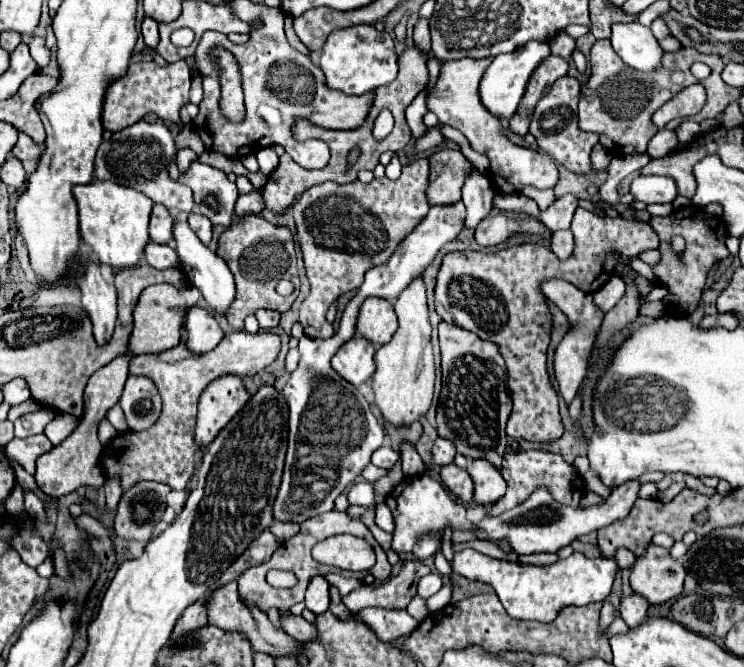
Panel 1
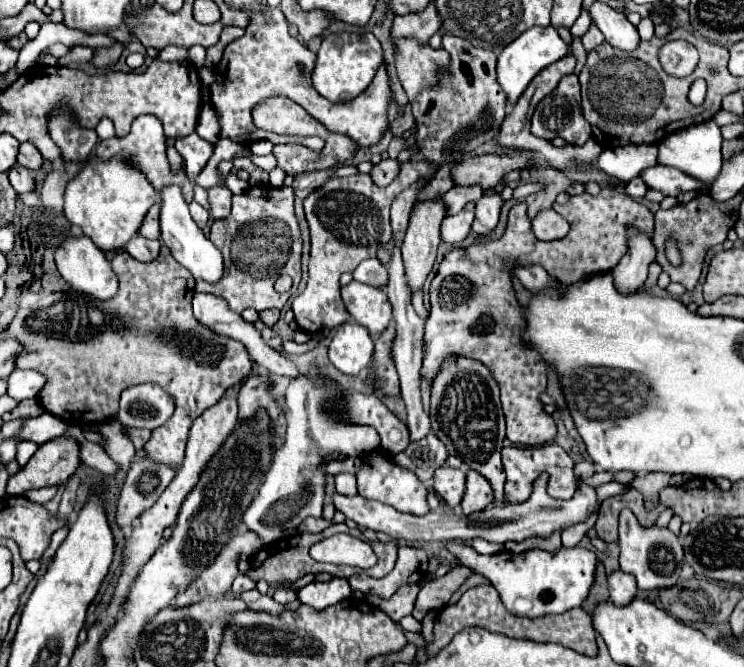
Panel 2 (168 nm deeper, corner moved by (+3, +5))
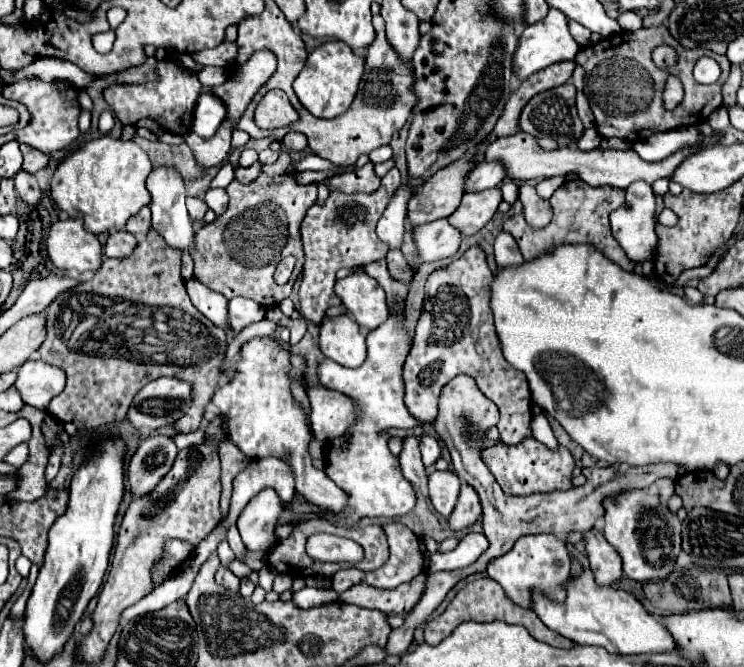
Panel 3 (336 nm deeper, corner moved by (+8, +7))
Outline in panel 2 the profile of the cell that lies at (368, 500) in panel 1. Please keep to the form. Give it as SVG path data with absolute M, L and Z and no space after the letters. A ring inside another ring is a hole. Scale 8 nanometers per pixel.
M338 472L334 476L334 482L336 482L336 492L340 492L344 496L354 496L358 492L354 486L354 474L350 474L350 472Z

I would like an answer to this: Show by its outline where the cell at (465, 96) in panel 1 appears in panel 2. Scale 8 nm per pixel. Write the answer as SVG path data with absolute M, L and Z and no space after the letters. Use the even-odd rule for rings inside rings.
M392 38L392 42L394 42L394 66L398 80L402 82L408 98L414 100L414 96L420 90L432 86L432 82L438 80L438 66L446 66L448 54L446 50L434 50L430 44L422 44L416 38Z

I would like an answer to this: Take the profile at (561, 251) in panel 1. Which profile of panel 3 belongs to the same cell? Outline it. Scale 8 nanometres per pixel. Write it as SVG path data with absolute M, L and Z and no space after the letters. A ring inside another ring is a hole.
M523 184L519 188L519 200L523 202L525 220L531 224L531 228L539 230L539 228L545 228L551 222L553 212L551 212L549 202L541 200L531 184Z

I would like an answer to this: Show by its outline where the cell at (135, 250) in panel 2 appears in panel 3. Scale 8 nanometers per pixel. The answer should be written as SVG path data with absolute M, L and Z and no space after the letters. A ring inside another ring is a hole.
M113 232L105 244L105 256L123 258L133 254L133 246L137 246L137 238L129 232Z

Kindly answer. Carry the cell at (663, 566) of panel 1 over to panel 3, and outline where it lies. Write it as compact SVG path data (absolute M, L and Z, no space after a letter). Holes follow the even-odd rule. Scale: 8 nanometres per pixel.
M655 488L623 492L605 500L605 538L623 560L623 572L631 580L663 580L681 552L681 522L659 502Z

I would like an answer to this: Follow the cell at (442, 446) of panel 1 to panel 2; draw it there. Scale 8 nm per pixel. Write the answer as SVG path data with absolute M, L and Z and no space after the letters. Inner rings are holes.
M432 432L426 438L422 438L422 442L408 444L408 448L402 454L394 456L394 462L406 466L420 478L420 482L424 482L428 490L427 500L431 510L441 506L441 499L437 496L432 481L434 470L444 466L446 458L448 458L446 446Z

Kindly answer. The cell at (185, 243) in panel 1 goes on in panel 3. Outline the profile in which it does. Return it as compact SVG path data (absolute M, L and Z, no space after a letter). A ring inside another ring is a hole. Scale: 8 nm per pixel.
M155 168L147 178L147 190L151 194L151 214L153 214L153 230L157 230L163 240L177 250L191 250L195 246L195 230L193 222L185 208L185 184L175 168Z

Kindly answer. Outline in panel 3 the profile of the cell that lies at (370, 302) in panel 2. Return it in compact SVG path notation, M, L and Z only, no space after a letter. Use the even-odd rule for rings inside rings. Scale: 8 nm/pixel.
M355 272L343 280L337 280L335 294L365 332L375 330L389 316L383 288L365 272Z

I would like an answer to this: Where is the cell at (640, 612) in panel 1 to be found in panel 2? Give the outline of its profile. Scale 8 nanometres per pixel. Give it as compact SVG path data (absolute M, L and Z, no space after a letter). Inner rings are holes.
M614 570L608 574L608 586L610 586L610 602L614 604L628 604L636 596L636 582L634 576L622 570Z

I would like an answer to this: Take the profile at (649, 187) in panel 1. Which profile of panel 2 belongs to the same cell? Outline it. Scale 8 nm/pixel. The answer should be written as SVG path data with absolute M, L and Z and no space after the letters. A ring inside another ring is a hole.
M660 164L646 168L640 176L652 190L660 190L666 196L678 196L680 192L686 192L686 190L698 192L704 186L696 178L682 174L682 170L672 168L672 166L660 166Z

